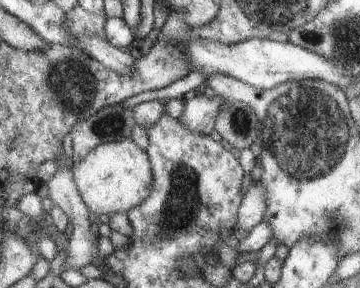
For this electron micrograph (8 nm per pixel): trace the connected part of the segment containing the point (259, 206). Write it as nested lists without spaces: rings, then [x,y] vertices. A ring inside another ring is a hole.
[[[249,182],[246,186],[243,202],[239,205],[235,230],[249,232],[258,225],[266,209],[266,192],[260,182]]]

